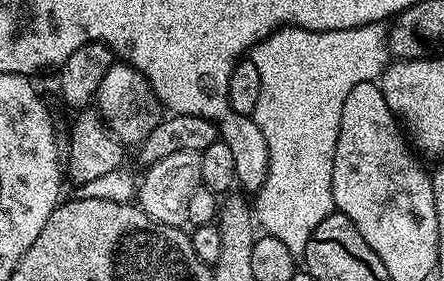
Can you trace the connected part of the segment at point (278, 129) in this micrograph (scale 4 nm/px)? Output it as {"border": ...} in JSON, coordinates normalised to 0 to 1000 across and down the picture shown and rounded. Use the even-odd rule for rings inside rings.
{"border":[[[858,78],[820,85],[806,100],[784,100],[782,107],[745,107],[743,114],[703,114],[698,100],[644,93],[604,128],[599,142],[572,157],[565,174],[565,210],[574,221],[588,281],[583,377],[570,399],[568,420],[583,448],[583,463],[592,470],[592,491],[601,491],[601,534],[606,537],[606,616],[583,687],[583,708],[588,708],[583,797],[586,808],[588,797],[597,808],[590,811],[595,836],[628,847],[628,861],[640,861],[646,872],[646,890],[655,890],[660,911],[678,918],[685,915],[687,879],[709,804],[718,804],[718,790],[727,790],[727,776],[736,776],[755,747],[750,733],[750,594],[755,591],[755,520],[764,505],[764,448],[773,420],[773,363],[782,363],[782,335],[791,335],[791,320],[800,320],[800,306],[809,306],[809,292],[847,288],[878,224],[872,100]]]}

